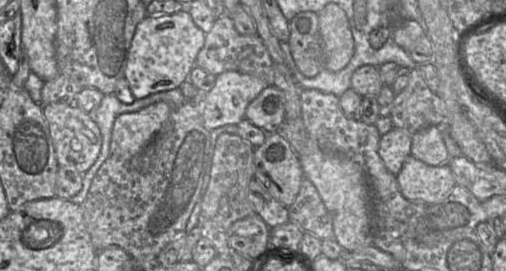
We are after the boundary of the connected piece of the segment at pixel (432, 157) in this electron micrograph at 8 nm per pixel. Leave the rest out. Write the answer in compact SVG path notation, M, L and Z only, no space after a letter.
M429 126L412 134L410 156L431 166L448 164L448 154L443 128Z

